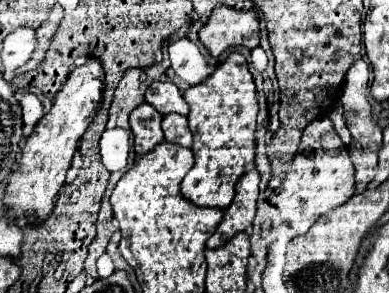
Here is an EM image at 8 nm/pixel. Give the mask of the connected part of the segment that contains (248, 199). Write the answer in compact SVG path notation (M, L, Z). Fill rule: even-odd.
M250 169L240 177L236 183L236 195L230 207L224 209L224 219L220 221L218 229L212 233L208 239L206 247L222 247L226 239L232 239L236 233L246 231L254 217L256 217L256 201L258 201L258 183L260 183L260 173L256 169Z

